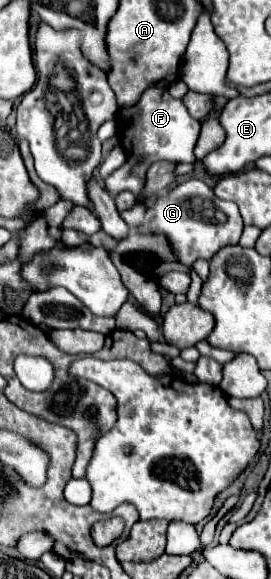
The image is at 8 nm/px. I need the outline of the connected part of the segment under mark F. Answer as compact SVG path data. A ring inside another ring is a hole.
M156 86L146 88L146 92L142 92L140 100L134 106L122 106L118 110L116 124L118 124L116 136L126 152L126 162L104 180L106 190L112 196L116 196L122 190L130 190L132 194L138 194L144 186L148 168L158 160L168 160L174 164L186 164L196 160L192 150L198 140L200 122L188 114L182 100L172 98L170 92L164 88L156 88Z

